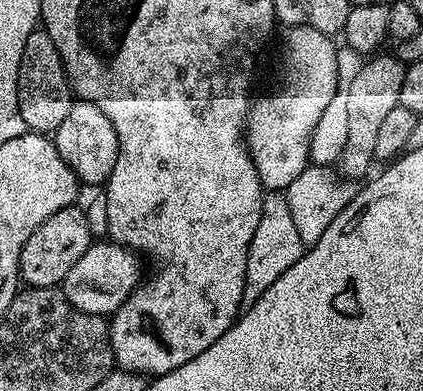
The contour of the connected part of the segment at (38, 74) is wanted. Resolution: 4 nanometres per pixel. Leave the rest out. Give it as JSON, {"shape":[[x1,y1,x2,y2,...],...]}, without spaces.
{"shape":[[45,30,33,31,29,38,25,38,25,50,21,50,21,66,17,74,17,102,27,129,44,134,53,134,71,109,71,83,61,62,61,54]]}

